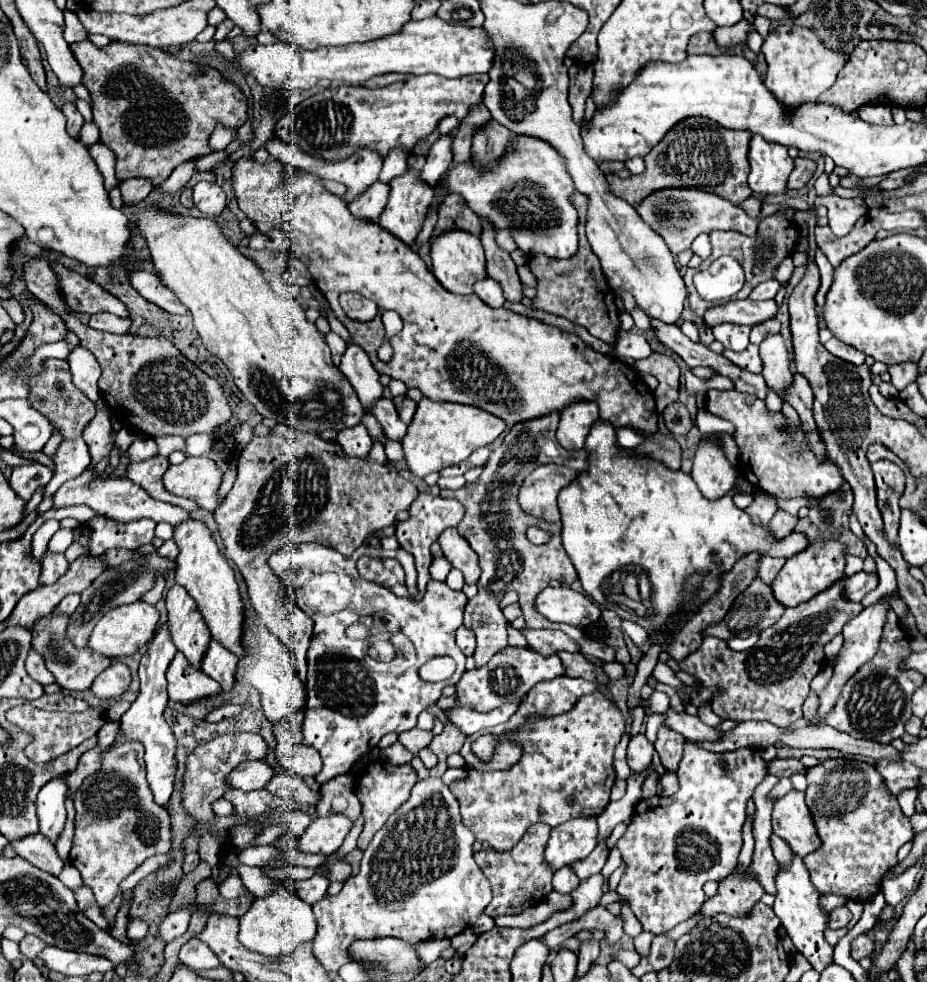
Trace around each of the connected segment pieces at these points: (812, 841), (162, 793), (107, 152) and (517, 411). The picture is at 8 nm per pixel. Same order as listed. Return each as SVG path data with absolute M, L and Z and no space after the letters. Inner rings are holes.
M790 790L786 796L774 802L772 826L774 834L784 838L792 852L796 852L800 858L820 846L810 810L804 804L804 792Z
M164 622L160 626L160 630L156 632L156 636L152 638L152 642L148 644L146 654L140 660L140 694L138 698L130 704L130 708L126 710L126 714L120 720L120 728L122 728L122 738L124 740L138 740L142 742L145 748L144 761L146 765L147 780L152 792L154 792L154 800L160 806L166 806L172 790L174 790L174 772L176 772L176 760L174 760L174 752L176 752L176 738L172 734L172 730L168 728L166 720L164 720L164 710L168 704L168 692L166 692L166 668L172 662L176 654L176 646L172 642L172 634L168 630L168 624Z
M94 142L90 146L90 154L92 154L100 174L104 176L106 190L112 190L118 182L118 178L116 178L116 154L108 146L104 146L102 142Z
M242 156L232 162L232 188L236 192L240 210L256 224L262 234L268 234L272 228L280 228L282 234L292 242L292 254L308 266L314 284L330 302L336 318L348 328L350 336L354 336L354 340L368 352L374 368L380 374L402 380L408 388L418 388L430 400L472 404L488 410L498 418L506 420L508 426L520 420L536 418L536 414L546 414L548 410L560 412L568 402L574 400L596 400L600 408L600 418L608 420L612 426L630 426L646 436L658 432L654 394L632 366L624 364L618 358L594 352L578 336L562 332L556 326L508 312L504 308L484 306L484 302L480 302L476 294L450 294L444 286L440 286L434 274L426 268L424 260L408 244L400 242L400 238L396 238L376 222L354 218L348 210L346 200L328 192L320 176L306 170L292 172L288 164L274 158L258 164L254 158ZM290 174L292 184L286 180ZM342 292L358 292L374 300L378 304L376 318L370 322L358 322L348 318L338 304L338 296ZM384 310L398 312L404 322L402 332L390 338L390 346L394 348L394 356L390 362L382 362L378 358L378 348L386 340L386 330L380 318Z

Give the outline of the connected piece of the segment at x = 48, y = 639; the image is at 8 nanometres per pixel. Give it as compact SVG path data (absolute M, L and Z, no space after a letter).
M52 614L44 616L40 622L36 622L32 630L32 646L44 656L48 670L54 674L56 684L60 688L68 690L88 690L90 682L110 666L110 658L104 658L102 654L96 654L94 650L76 650L74 646L68 646L64 642L64 626L68 626L68 618L52 618Z

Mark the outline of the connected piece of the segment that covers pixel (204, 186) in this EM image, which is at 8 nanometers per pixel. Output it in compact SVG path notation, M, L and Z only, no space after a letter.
M198 182L194 186L194 206L204 214L216 216L226 208L226 194L218 184Z

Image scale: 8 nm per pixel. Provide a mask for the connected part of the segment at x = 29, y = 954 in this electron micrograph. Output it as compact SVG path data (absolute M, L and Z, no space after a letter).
M28 934L24 940L20 940L20 952L30 960L36 960L44 948L46 948L46 944L32 934Z

